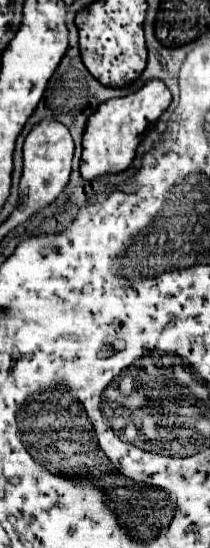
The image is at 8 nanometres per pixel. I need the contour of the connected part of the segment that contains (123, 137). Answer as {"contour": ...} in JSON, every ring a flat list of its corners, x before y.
{"contour":[[161,80,147,82,141,90,127,94,123,98,113,98,95,110,89,118,89,124,83,134,83,158,81,158,81,176,91,182,101,176,125,172,137,154,141,140,153,128,159,116,169,108,171,92]]}

